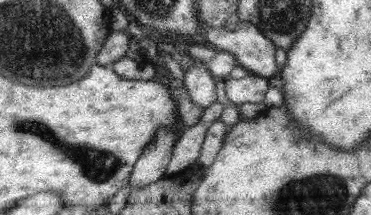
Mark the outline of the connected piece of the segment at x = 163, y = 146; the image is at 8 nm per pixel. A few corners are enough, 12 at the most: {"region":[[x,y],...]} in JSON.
{"region":[[157,129],[134,164],[130,185],[141,189],[164,179],[175,134]]}

